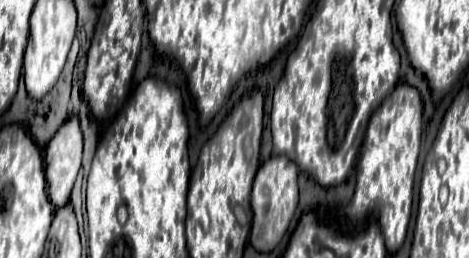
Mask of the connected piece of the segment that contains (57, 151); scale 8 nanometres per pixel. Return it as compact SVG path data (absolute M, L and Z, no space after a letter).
M72 115L54 135L44 151L48 199L56 209L70 201L72 187L82 169L82 131Z

